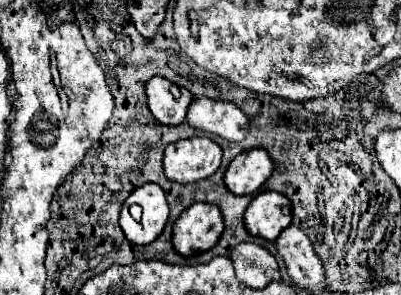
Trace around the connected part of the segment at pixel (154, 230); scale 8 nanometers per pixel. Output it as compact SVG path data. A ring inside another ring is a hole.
M146 183L142 187L136 187L126 199L120 211L120 227L130 243L148 245L162 233L168 215L170 215L170 207L162 187L156 183ZM132 203L138 203L144 209L140 221L134 221L132 215L128 213L128 207Z

